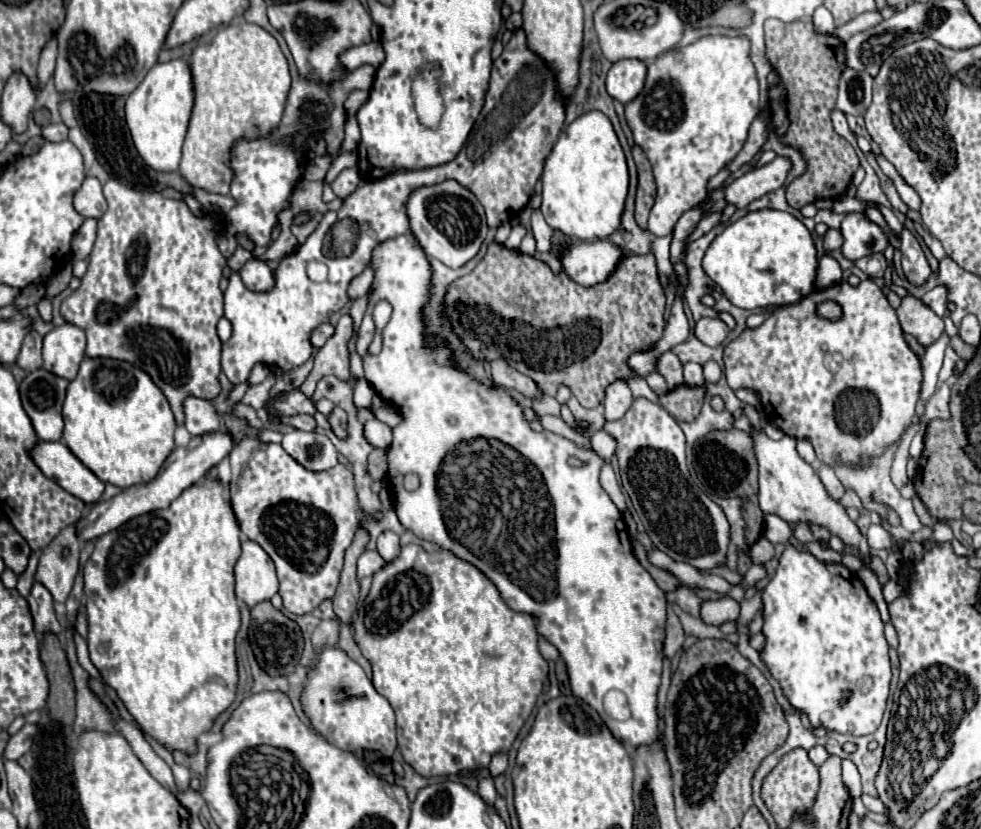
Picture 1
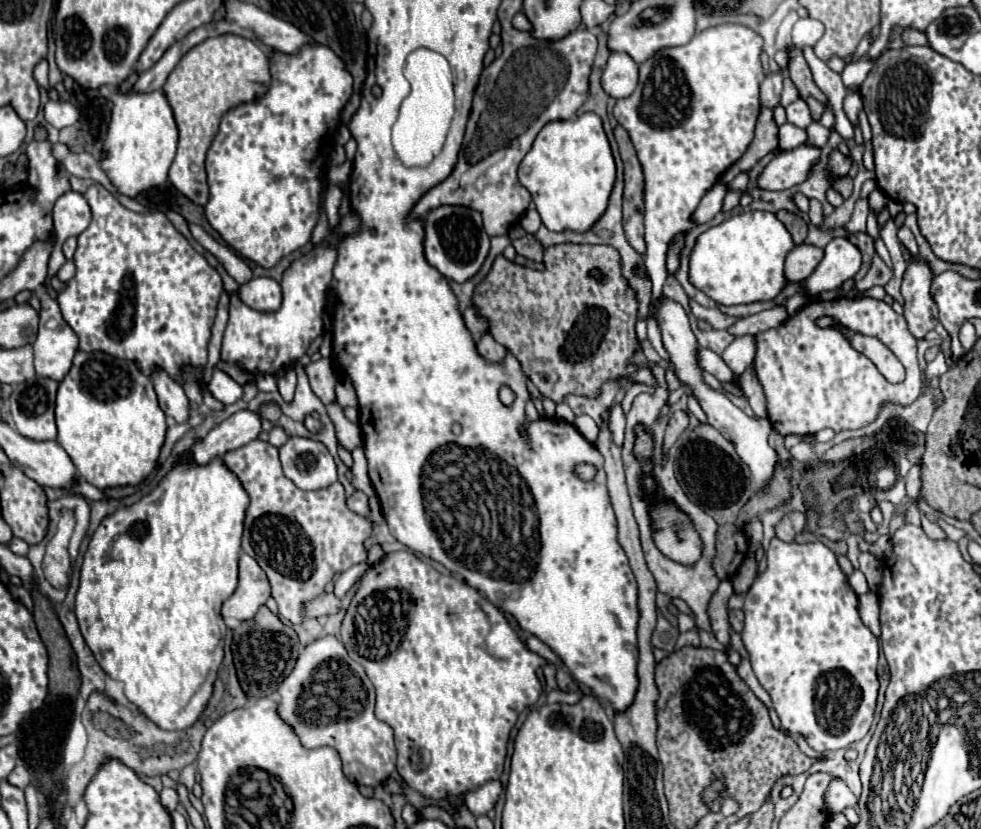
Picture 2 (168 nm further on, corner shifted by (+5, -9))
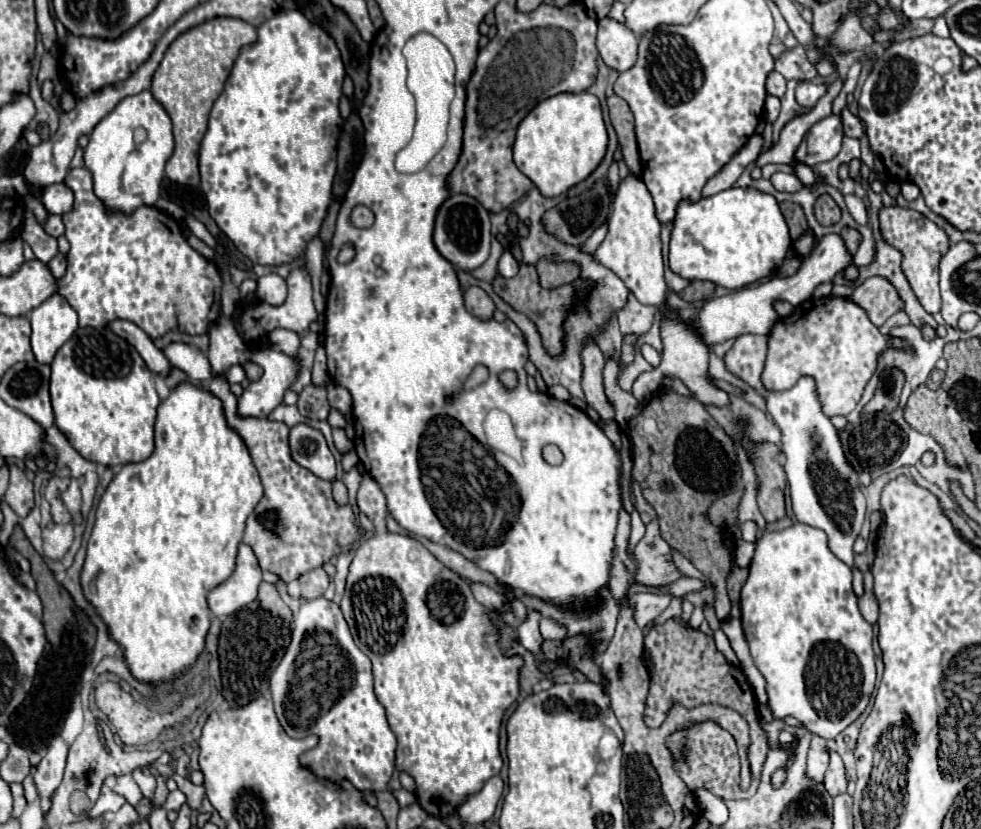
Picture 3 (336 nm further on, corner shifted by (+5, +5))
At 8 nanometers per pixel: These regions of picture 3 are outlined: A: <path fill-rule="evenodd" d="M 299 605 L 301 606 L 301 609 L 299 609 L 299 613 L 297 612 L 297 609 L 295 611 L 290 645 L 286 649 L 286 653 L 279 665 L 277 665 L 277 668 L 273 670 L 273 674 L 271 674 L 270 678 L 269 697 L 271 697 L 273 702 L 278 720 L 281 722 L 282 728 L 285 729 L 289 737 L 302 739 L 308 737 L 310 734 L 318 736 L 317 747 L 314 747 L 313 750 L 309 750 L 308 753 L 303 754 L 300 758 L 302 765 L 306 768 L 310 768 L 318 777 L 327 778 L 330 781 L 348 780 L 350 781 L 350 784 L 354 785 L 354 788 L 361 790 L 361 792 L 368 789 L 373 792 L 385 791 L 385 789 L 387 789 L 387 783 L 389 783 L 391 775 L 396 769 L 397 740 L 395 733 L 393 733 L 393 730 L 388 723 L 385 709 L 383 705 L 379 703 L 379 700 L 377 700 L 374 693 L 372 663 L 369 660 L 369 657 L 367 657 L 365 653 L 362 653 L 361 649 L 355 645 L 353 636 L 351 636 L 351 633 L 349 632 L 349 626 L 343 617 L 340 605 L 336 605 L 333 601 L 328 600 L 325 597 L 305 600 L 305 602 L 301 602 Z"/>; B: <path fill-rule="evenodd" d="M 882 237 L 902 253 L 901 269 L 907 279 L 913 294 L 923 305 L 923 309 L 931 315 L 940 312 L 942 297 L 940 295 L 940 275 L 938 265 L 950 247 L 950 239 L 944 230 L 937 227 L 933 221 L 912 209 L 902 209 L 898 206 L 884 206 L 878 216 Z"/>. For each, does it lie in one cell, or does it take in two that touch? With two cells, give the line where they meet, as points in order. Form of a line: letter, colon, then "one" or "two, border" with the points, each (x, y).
A: one
B: one

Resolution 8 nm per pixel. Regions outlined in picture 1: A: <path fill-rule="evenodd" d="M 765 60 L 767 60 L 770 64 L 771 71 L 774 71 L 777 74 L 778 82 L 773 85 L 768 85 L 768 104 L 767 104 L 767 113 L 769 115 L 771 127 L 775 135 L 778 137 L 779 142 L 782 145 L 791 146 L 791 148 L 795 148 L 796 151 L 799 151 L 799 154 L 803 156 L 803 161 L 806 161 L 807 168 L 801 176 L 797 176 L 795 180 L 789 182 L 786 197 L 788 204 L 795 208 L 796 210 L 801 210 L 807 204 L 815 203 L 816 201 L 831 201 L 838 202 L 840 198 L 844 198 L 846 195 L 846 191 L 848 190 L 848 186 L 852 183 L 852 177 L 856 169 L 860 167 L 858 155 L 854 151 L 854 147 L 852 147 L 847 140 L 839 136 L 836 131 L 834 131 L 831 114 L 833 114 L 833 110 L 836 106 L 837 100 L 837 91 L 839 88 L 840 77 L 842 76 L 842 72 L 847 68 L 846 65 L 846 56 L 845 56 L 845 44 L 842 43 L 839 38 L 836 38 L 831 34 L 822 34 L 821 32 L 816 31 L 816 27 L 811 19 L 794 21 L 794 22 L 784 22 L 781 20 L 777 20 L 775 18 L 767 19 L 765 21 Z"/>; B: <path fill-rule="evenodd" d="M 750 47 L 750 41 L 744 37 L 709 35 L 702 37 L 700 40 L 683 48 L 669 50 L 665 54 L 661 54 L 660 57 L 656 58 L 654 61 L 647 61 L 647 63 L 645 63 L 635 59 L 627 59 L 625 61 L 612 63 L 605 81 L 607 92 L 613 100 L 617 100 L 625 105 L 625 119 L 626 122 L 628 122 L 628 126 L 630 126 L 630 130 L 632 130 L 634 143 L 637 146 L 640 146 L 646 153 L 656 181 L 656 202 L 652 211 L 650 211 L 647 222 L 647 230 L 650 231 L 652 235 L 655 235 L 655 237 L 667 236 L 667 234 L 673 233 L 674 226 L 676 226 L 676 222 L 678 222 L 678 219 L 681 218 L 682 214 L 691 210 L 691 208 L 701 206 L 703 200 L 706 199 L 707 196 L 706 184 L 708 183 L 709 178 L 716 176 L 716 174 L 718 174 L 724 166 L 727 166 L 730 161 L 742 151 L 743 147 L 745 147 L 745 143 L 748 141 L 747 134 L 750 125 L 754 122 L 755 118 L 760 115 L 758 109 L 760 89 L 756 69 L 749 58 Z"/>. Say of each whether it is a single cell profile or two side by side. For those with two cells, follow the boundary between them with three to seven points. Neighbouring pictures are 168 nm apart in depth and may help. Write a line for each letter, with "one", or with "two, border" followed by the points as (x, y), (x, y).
A: one
B: two, border (647, 63), (646, 77), (641, 92), (625, 105)

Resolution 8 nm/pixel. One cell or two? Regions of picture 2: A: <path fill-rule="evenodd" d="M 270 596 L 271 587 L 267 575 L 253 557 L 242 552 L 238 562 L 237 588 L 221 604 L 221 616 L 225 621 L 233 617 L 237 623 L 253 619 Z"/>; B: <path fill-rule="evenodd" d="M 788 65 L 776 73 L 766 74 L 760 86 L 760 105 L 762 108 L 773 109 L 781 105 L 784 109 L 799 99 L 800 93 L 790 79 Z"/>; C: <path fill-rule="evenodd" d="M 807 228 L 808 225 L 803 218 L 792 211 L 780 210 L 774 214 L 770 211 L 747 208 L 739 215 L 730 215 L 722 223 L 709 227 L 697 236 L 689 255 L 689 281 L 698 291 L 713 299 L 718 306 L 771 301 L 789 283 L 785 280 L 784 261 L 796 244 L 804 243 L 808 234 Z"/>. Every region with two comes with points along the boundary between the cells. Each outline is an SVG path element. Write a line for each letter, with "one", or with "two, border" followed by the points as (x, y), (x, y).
A: one
B: two, border (781, 71), (783, 85), (778, 101), (779, 104)
C: two, border (776, 214), (778, 220), (796, 243)

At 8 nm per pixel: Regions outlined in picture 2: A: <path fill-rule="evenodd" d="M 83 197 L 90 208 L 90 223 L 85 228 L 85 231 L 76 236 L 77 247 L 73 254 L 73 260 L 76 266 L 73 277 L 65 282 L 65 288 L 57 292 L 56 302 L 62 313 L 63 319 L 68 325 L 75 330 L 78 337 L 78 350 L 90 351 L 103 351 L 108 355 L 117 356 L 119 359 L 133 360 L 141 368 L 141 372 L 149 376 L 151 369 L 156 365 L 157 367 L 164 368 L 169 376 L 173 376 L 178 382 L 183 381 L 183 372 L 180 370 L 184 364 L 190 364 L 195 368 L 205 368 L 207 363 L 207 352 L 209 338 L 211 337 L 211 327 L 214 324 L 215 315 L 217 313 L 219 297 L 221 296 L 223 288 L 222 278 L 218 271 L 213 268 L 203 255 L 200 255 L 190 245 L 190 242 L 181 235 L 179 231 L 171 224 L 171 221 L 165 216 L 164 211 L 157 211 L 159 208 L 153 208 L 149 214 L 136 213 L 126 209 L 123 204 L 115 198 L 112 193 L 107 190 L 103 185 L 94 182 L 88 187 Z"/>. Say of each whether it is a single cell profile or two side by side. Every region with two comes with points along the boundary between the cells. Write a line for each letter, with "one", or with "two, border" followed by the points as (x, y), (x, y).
A: one

